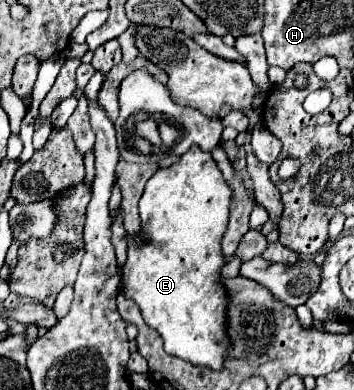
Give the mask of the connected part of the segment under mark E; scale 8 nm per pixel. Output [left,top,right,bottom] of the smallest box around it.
[119,146,233,370]

